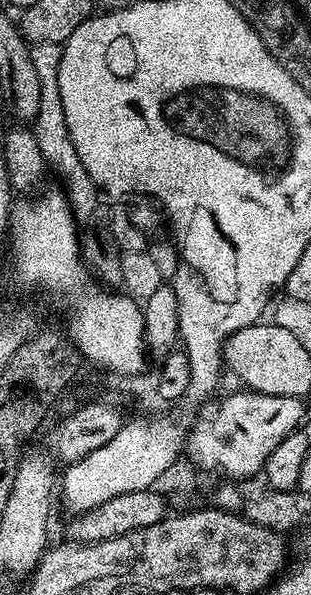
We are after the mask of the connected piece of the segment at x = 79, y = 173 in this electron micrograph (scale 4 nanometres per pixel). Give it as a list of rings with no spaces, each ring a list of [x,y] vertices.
[[[39,44],[31,47],[32,63],[35,65],[36,75],[39,77],[41,94],[40,110],[37,117],[32,121],[32,131],[36,142],[39,143],[40,152],[44,156],[49,167],[54,168],[59,176],[66,181],[64,191],[70,208],[74,211],[74,217],[79,223],[85,223],[92,216],[92,212],[100,203],[100,189],[92,182],[80,162],[79,155],[72,143],[71,135],[68,134],[68,126],[64,117],[63,102],[60,100],[59,90],[59,66],[62,57],[62,47],[58,44]]]

